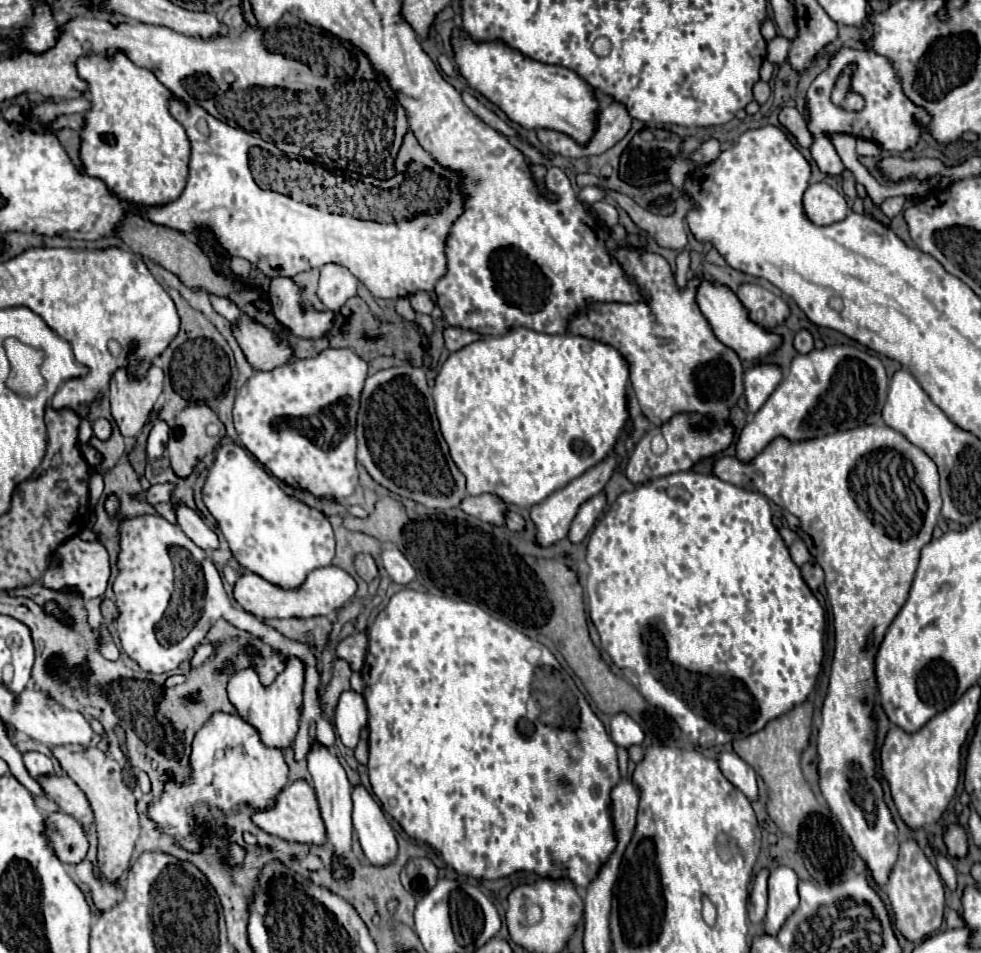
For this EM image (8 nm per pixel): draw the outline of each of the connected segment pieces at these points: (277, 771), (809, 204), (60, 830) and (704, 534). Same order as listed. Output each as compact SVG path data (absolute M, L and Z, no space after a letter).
M238 712L212 714L212 718L194 736L190 766L192 784L180 786L174 780L168 782L162 798L150 808L152 814L160 814L160 826L174 834L178 842L190 852L198 852L198 844L190 838L190 806L194 802L204 800L220 810L232 810L238 804L248 810L266 808L274 804L276 794L288 782L288 764L280 756L280 750L264 746L264 742L260 742L258 730L244 722Z
M818 182L808 186L804 194L804 212L814 224L826 226L844 220L848 216L848 204L844 194L826 182Z
M56 812L46 818L46 826L52 848L64 864L76 864L84 858L88 850L88 840L80 822L76 822L68 814Z
M694 470L654 478L636 486L632 492L620 494L608 508L604 518L594 526L590 534L586 564L588 574L584 578L584 588L588 596L588 616L600 634L602 650L610 654L612 662L652 706L662 708L676 720L684 738L694 746L712 748L734 742L736 738L748 738L760 732L770 720L802 704L814 690L824 656L824 610L802 580L800 568L792 562L782 536L772 524L770 504L762 494L738 488L716 476L698 474Z

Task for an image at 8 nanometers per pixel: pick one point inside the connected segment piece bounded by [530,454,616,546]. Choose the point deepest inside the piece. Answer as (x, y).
(552, 518)

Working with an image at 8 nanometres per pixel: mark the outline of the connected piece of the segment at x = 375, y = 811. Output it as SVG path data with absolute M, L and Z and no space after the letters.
M356 800L352 822L358 842L372 866L388 866L398 856L398 842L382 808L374 800Z

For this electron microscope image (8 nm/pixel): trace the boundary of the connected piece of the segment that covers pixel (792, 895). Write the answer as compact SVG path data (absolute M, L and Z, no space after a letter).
M780 866L770 872L768 878L768 912L764 918L764 934L776 936L784 926L788 916L796 910L800 902L798 896L798 876L792 868Z

